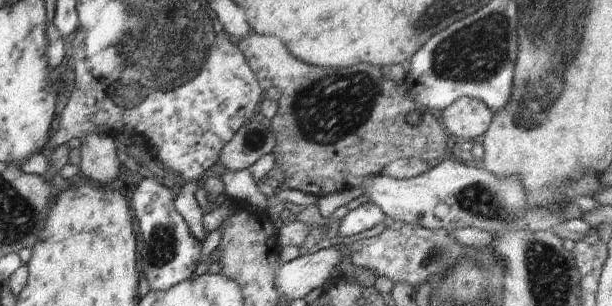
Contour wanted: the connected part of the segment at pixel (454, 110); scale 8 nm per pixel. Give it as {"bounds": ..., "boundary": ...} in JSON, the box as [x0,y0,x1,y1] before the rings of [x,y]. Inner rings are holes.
{"bounds":[439,97,495,140],"boundary":[[[470,97],[456,99],[439,114],[451,138],[459,135],[470,140],[483,135],[495,116],[483,101]]]}

